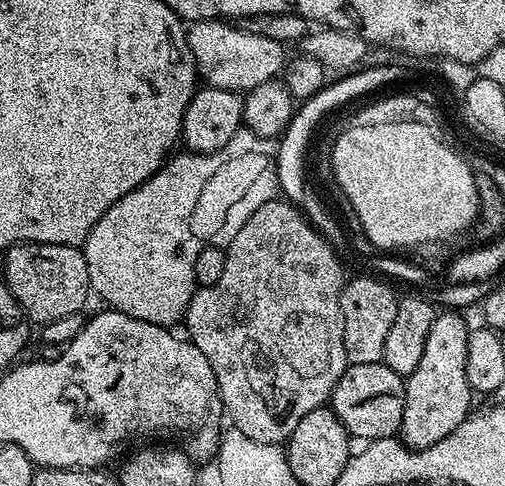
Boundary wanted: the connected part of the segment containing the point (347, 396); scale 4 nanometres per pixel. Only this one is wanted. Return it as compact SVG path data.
M382 363L348 364L347 369L337 379L329 398L329 408L337 415L339 422L346 427L348 434L366 443L394 437L402 427L405 412L406 387L404 378L394 373Z

